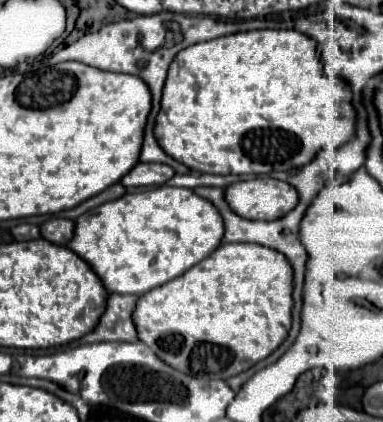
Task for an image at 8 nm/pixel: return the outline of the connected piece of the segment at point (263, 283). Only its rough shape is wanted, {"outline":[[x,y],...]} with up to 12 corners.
{"outline":[[223,243],[139,297],[165,363],[229,379],[293,321],[293,267]]}

